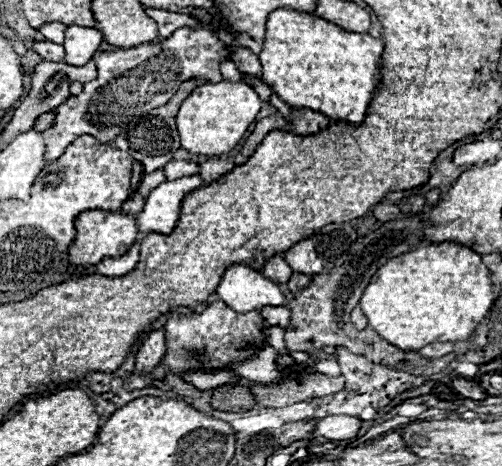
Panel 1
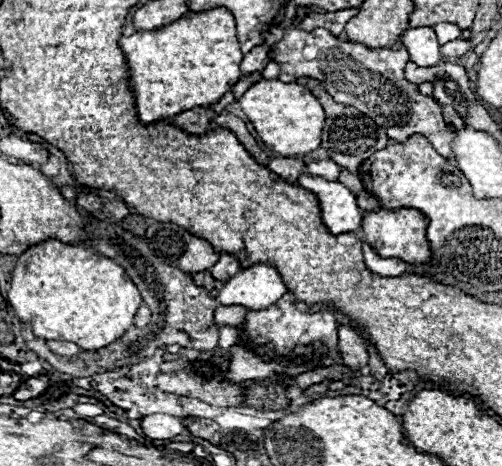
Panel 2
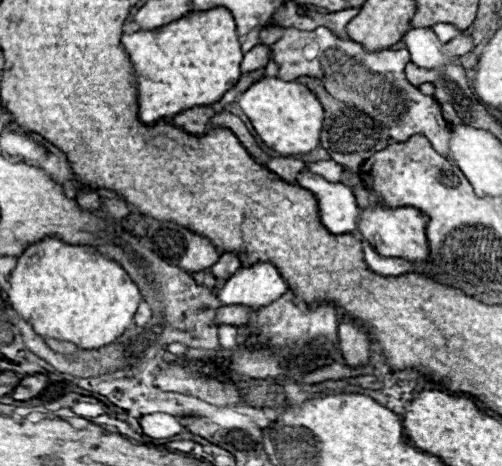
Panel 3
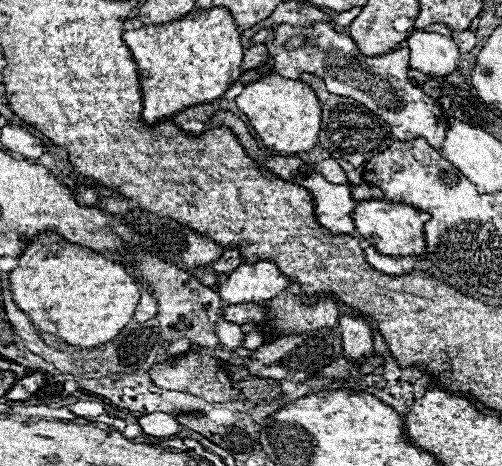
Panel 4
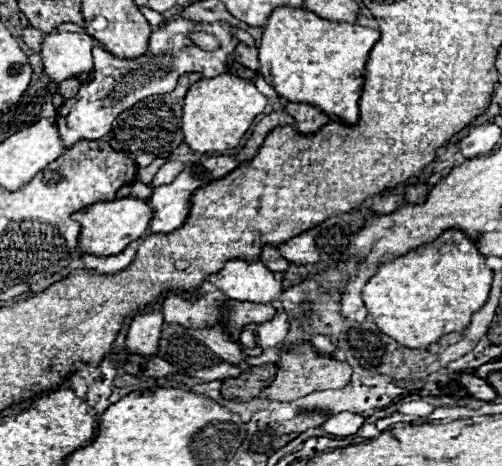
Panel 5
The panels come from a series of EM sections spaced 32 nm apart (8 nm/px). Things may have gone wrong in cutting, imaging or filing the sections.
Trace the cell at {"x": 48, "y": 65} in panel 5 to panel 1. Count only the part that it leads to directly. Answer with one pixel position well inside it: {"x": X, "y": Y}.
{"x": 80, "y": 43}

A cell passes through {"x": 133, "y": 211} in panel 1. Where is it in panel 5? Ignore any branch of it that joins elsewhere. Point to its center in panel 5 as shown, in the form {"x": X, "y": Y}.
{"x": 136, "y": 189}

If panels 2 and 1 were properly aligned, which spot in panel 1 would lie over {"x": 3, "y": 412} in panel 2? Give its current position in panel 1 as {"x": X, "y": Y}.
{"x": 498, "y": 412}

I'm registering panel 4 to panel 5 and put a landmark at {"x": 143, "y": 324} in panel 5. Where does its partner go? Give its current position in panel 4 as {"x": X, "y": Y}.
{"x": 358, "y": 324}

